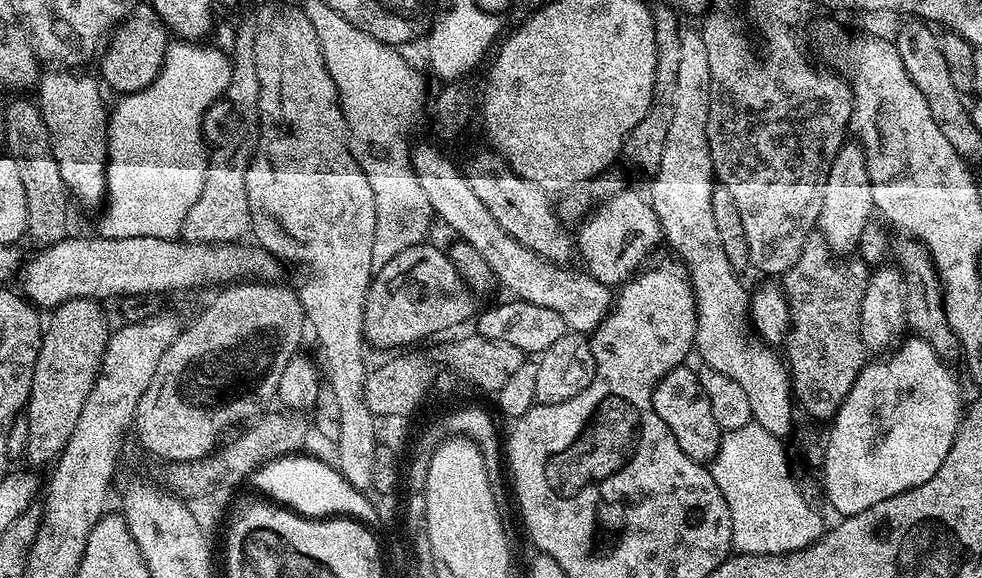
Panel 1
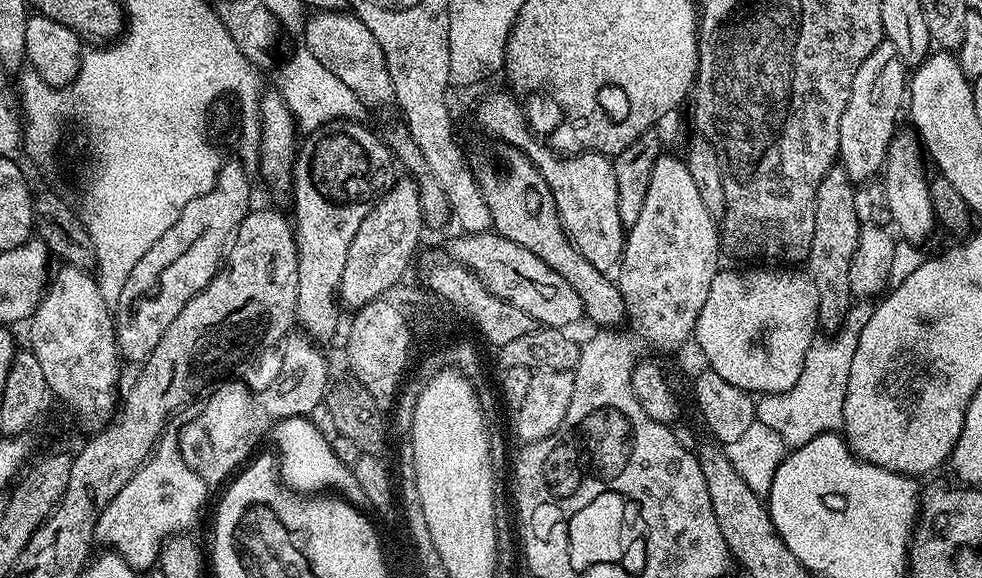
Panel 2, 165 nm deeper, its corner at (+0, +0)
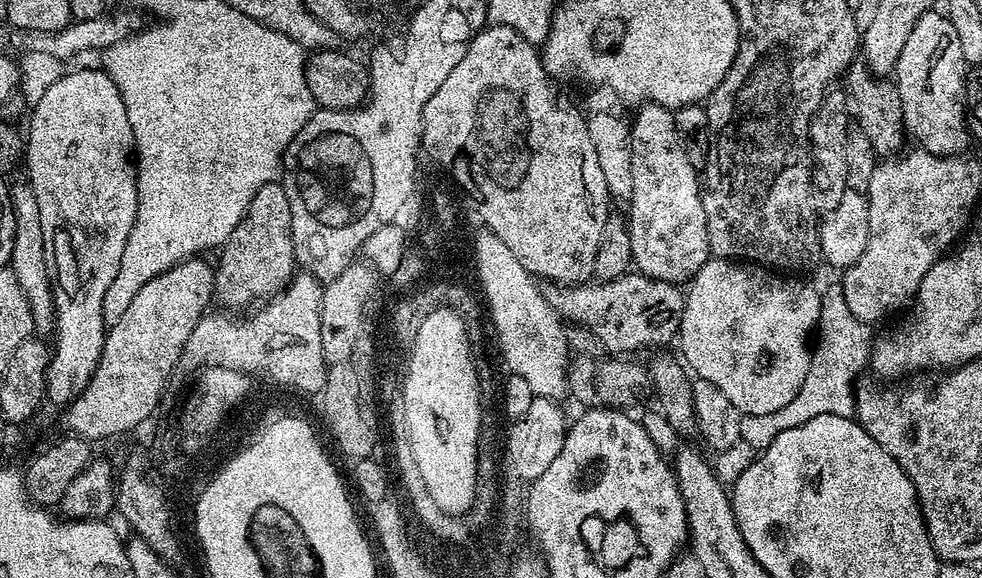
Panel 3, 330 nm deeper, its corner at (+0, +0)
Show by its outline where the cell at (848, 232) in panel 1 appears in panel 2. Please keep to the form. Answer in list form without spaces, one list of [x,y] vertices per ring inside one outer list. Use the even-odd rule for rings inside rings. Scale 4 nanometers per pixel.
[[[890,41],[883,42],[858,66],[858,74],[854,74],[854,86],[850,86],[850,102],[846,102],[846,114],[842,114],[840,123],[840,151],[838,153],[839,167],[846,170],[846,174],[853,182],[868,182],[883,169],[884,160],[888,157],[888,145],[892,137],[897,135],[896,119],[906,104],[906,65],[894,50]]]

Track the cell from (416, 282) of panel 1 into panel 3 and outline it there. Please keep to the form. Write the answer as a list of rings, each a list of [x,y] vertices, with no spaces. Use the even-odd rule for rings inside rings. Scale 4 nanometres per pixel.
[[[629,270],[624,273],[623,276],[614,278],[613,280],[606,280],[603,282],[585,282],[583,284],[557,284],[555,282],[548,282],[543,285],[542,291],[546,302],[550,302],[550,306],[563,318],[565,321],[571,322],[573,325],[580,325],[584,328],[589,328],[590,331],[593,331],[598,338],[602,338],[603,345],[608,347],[609,353],[612,354],[636,354],[632,352],[640,352],[643,348],[658,348],[654,350],[660,350],[663,344],[668,344],[677,339],[679,330],[680,330],[680,319],[684,313],[684,297],[685,293],[681,291],[679,287],[665,280],[652,280],[650,277],[641,274],[636,270]]]

